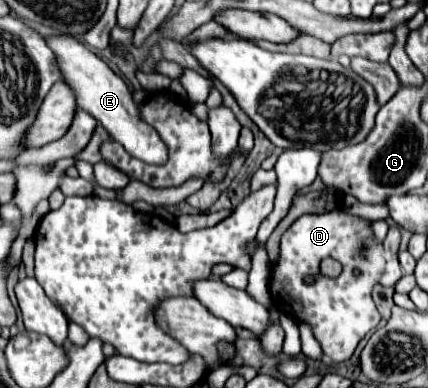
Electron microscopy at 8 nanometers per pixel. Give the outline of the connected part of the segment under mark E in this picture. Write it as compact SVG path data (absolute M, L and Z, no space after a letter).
M70 35L50 37L48 39L50 49L58 57L58 67L64 75L64 81L74 89L78 109L90 113L98 123L104 125L108 135L120 143L132 157L150 163L150 165L164 165L168 161L168 149L162 137L158 135L152 125L142 121L140 117L140 105L134 101L132 91L124 83L122 77L118 77L96 53L92 53L86 45L78 43Z

